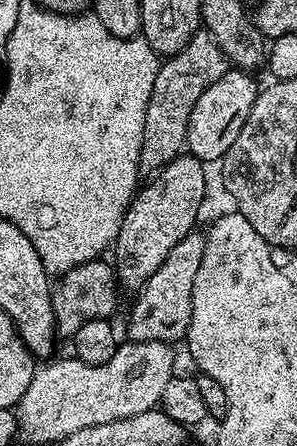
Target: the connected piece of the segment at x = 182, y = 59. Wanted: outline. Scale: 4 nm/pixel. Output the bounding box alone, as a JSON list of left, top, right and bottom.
[140,29,230,173]

